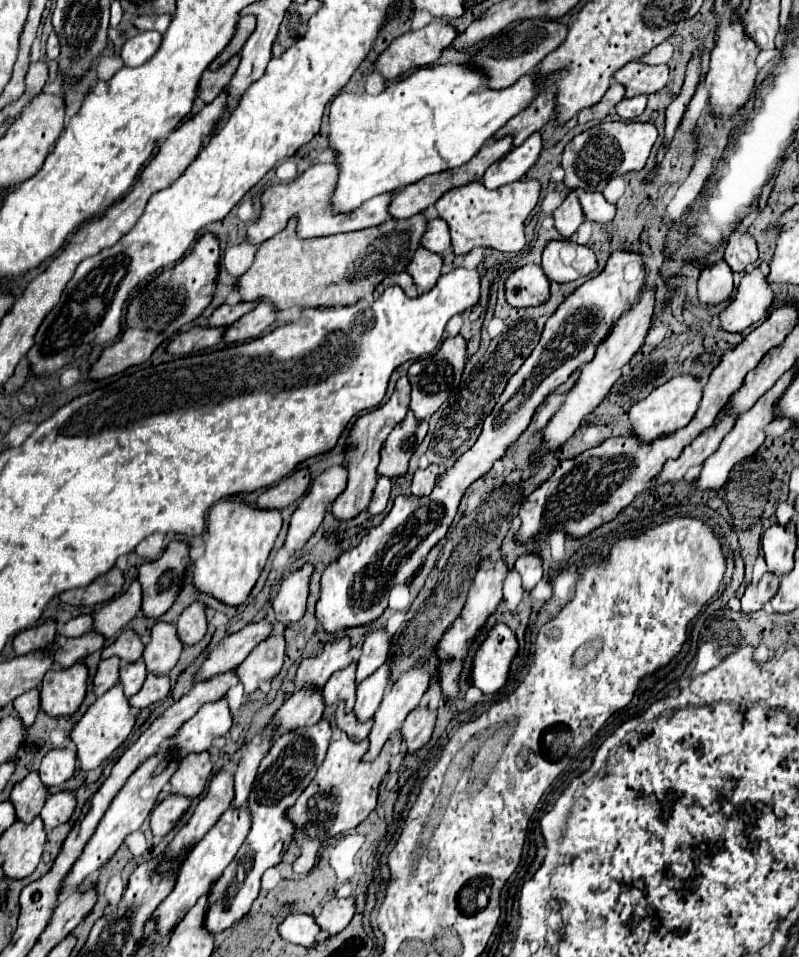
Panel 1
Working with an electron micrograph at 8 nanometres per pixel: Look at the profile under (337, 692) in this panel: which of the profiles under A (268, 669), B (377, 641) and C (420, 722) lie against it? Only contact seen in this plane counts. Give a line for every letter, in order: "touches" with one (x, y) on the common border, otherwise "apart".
A: apart
B: touches (354, 674)
C: apart

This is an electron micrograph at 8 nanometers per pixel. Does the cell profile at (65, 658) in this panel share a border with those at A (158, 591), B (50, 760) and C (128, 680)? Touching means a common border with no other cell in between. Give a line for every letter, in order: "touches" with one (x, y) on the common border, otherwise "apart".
A: apart
B: apart
C: apart

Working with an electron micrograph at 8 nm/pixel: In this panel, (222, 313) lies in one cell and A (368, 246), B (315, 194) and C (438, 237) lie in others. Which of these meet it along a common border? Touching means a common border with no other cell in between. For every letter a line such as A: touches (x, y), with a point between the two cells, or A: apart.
A: touches (249, 301)
B: apart
C: apart

